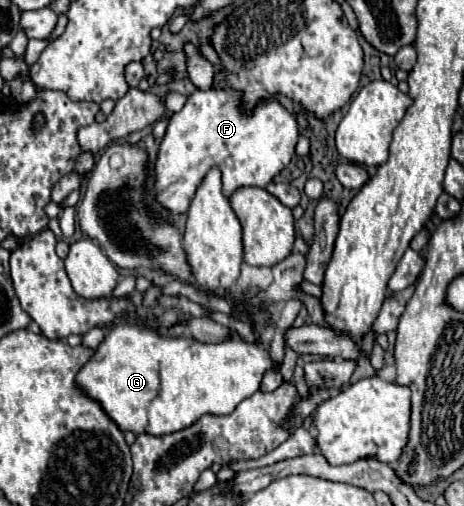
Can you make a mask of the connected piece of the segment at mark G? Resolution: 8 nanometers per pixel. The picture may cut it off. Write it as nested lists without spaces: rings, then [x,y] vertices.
[[[239,299],[231,301],[233,317],[247,319],[253,323],[253,333],[257,335],[255,343],[247,343],[239,335],[229,335],[221,343],[201,343],[193,337],[167,337],[157,329],[145,327],[145,317],[127,315],[123,321],[113,325],[105,341],[97,347],[91,361],[79,371],[77,383],[83,387],[83,391],[89,397],[101,403],[105,413],[119,425],[121,431],[167,435],[167,433],[187,429],[203,415],[217,415],[217,417],[229,415],[243,399],[259,391],[261,379],[267,371],[279,369],[277,361],[273,361],[269,353],[269,347],[261,339],[261,333],[269,327],[271,311],[261,309],[261,303],[257,305],[257,311],[247,311],[243,303],[245,301],[239,301]]]

